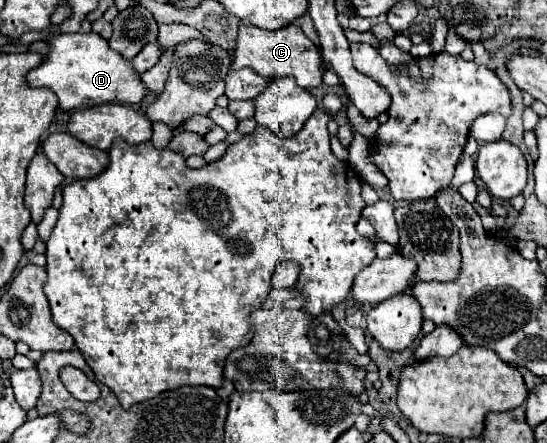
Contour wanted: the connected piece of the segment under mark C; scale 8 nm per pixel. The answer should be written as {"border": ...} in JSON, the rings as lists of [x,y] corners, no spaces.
{"border":[[[241,24],[237,34],[237,48],[233,52],[233,68],[253,68],[263,78],[279,78],[293,76],[297,86],[315,88],[321,84],[321,56],[313,42],[303,34],[303,30],[295,24],[289,24],[281,30],[259,30],[251,24]]]}

